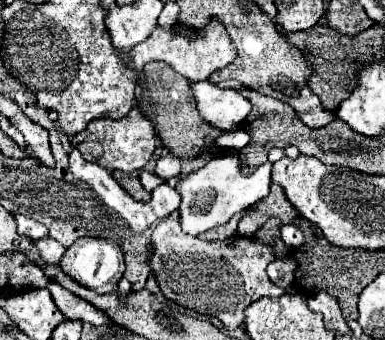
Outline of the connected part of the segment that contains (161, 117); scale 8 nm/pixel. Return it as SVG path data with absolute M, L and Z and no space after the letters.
M149 62L145 64L145 88L147 96L151 100L149 106L141 106L143 114L155 124L159 130L163 146L171 150L171 154L181 158L181 176L187 176L189 172L197 170L199 166L207 164L211 158L221 156L225 150L217 148L213 142L221 134L219 130L211 130L205 126L205 122L199 118L195 98L191 98L191 82L177 74L169 64L165 62Z

